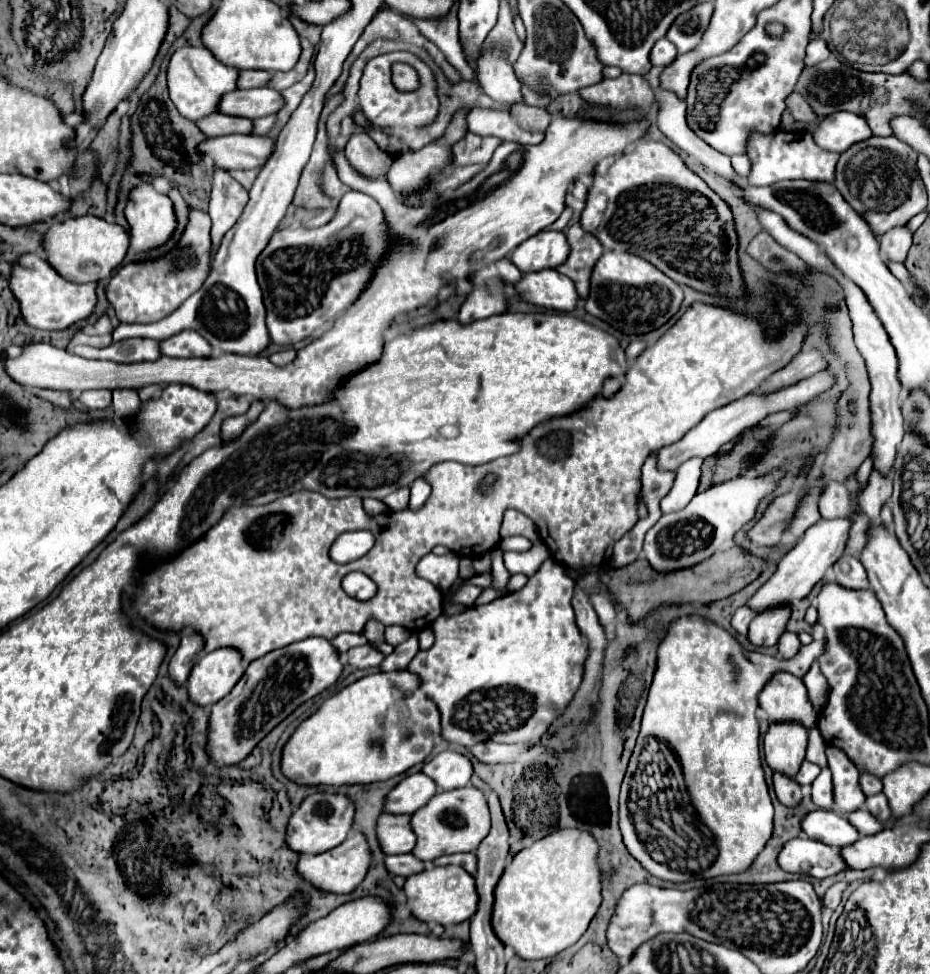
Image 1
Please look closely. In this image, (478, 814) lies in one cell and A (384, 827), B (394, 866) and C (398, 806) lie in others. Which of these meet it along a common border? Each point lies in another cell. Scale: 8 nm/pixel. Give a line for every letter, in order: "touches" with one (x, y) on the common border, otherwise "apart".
A: touches (413, 833)
B: touches (418, 857)
C: touches (425, 804)

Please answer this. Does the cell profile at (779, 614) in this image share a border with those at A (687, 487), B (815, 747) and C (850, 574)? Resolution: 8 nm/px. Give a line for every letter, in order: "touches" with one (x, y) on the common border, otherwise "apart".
A: apart
B: apart
C: apart

